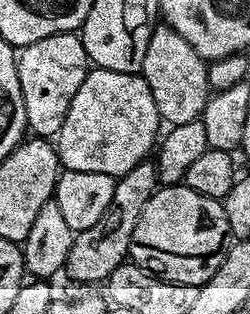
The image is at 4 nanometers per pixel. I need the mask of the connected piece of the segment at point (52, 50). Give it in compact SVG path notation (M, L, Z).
M64 31L43 41L20 48L16 64L21 90L21 107L25 111L24 126L29 127L34 136L55 137L60 133L71 100L79 93L79 85L87 78L91 64L87 49L83 49L80 34Z

